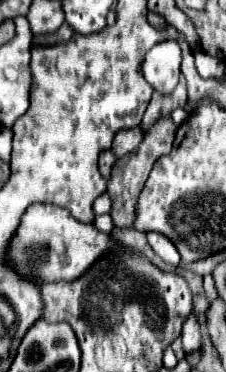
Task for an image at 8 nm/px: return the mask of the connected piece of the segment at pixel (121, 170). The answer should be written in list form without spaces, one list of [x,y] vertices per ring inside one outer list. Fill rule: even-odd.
[[[160,117],[144,135],[140,147],[136,151],[132,151],[130,155],[124,155],[122,159],[118,159],[112,167],[110,179],[108,179],[108,195],[112,199],[112,221],[116,227],[132,227],[132,219],[134,219],[134,205],[136,205],[136,195],[140,193],[140,187],[144,185],[144,179],[148,179],[148,173],[152,169],[152,165],[156,163],[156,159],[160,155],[166,155],[172,149],[176,137],[176,125],[170,117]]]

